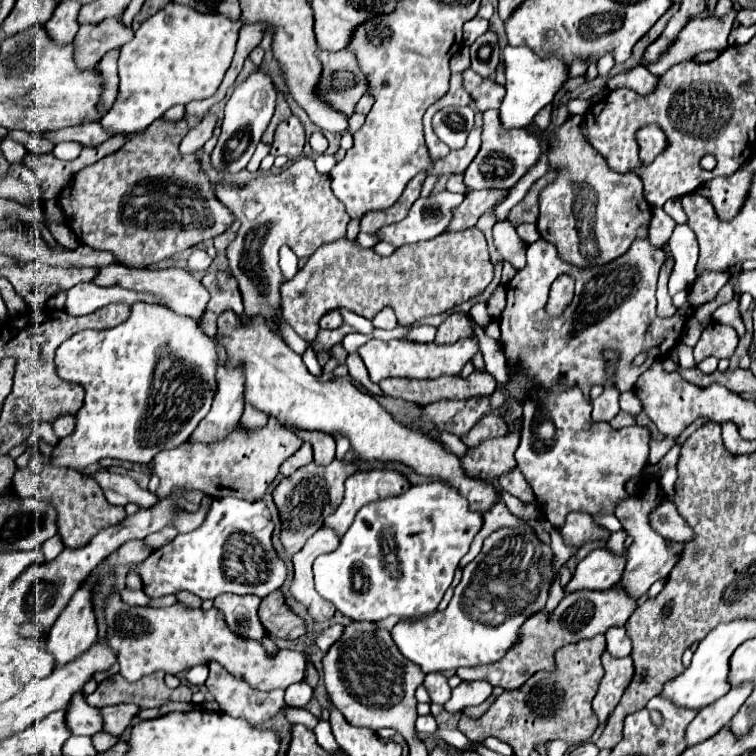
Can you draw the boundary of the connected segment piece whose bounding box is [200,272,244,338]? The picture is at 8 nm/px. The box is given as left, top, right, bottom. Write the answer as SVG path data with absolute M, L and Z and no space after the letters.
M208 272L202 280L202 286L210 292L210 304L206 308L206 320L202 320L202 330L216 338L218 334L218 316L226 310L232 310L236 316L242 316L242 296L236 284L236 278L230 272Z

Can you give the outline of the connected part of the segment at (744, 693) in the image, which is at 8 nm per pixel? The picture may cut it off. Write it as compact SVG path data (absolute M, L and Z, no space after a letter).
M752 682L738 684L730 688L730 692L722 698L718 698L714 704L698 710L696 718L690 722L690 728L686 728L686 740L688 744L700 744L708 738L712 738L716 732L720 732L724 726L730 724L730 720L736 716L740 706L746 702L746 698L752 694Z

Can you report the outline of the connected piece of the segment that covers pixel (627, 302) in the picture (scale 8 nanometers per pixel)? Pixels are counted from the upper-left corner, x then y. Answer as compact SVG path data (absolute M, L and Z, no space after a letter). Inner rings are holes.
M636 238L626 254L618 256L606 266L578 268L564 262L554 244L546 240L538 240L528 246L526 266L516 272L516 276L506 286L508 302L500 318L504 354L514 360L522 360L522 372L526 378L536 378L534 386L546 384L546 388L556 386L554 390L562 390L566 384L578 384L588 398L588 390L592 384L602 384L606 378L606 362L604 352L616 350L620 360L616 364L616 388L620 392L632 390L638 376L652 366L654 360L666 356L670 350L664 350L662 344L666 340L666 332L672 330L672 348L680 340L682 328L688 318L706 302L712 302L718 290L728 282L728 272L702 272L692 288L686 304L676 310L672 318L660 318L656 314L656 280L658 270L666 260L662 248L654 248L648 238ZM570 274L576 278L576 294L572 304L558 318L550 318L544 310L550 284L560 276ZM656 320L656 332L650 332L652 322ZM648 350L654 360L648 360L640 368L632 366L632 360Z

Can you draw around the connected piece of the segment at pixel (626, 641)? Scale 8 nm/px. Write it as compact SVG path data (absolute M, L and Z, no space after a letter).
M610 628L606 632L606 642L608 642L608 652L612 656L622 658L622 656L630 656L632 652L632 642L624 628Z

